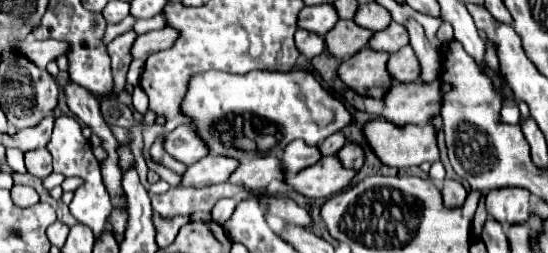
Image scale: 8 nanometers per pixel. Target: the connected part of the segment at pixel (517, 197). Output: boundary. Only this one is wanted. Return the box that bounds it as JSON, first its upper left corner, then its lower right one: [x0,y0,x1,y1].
[487,188,531,224]

